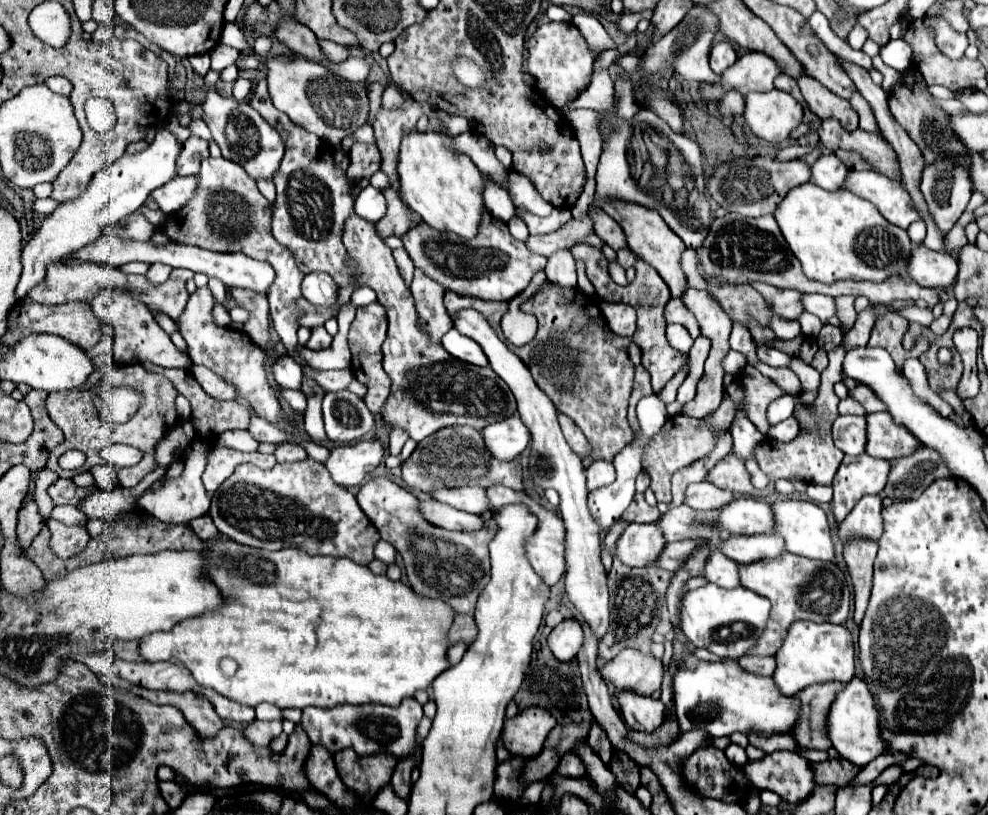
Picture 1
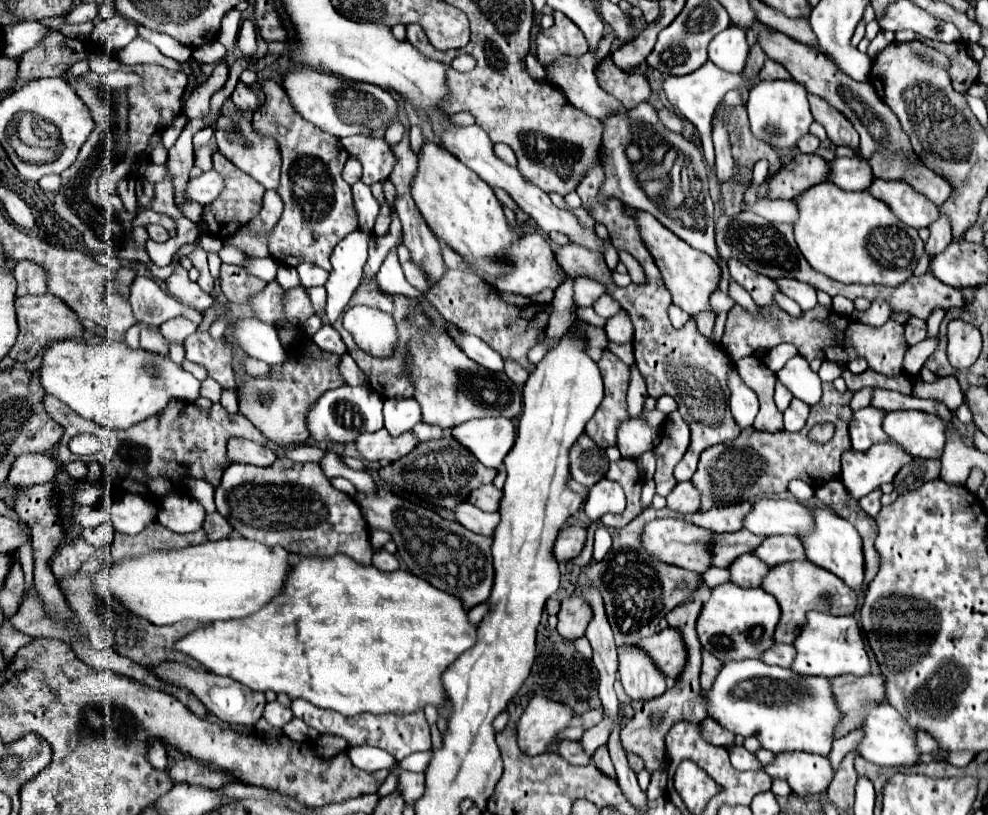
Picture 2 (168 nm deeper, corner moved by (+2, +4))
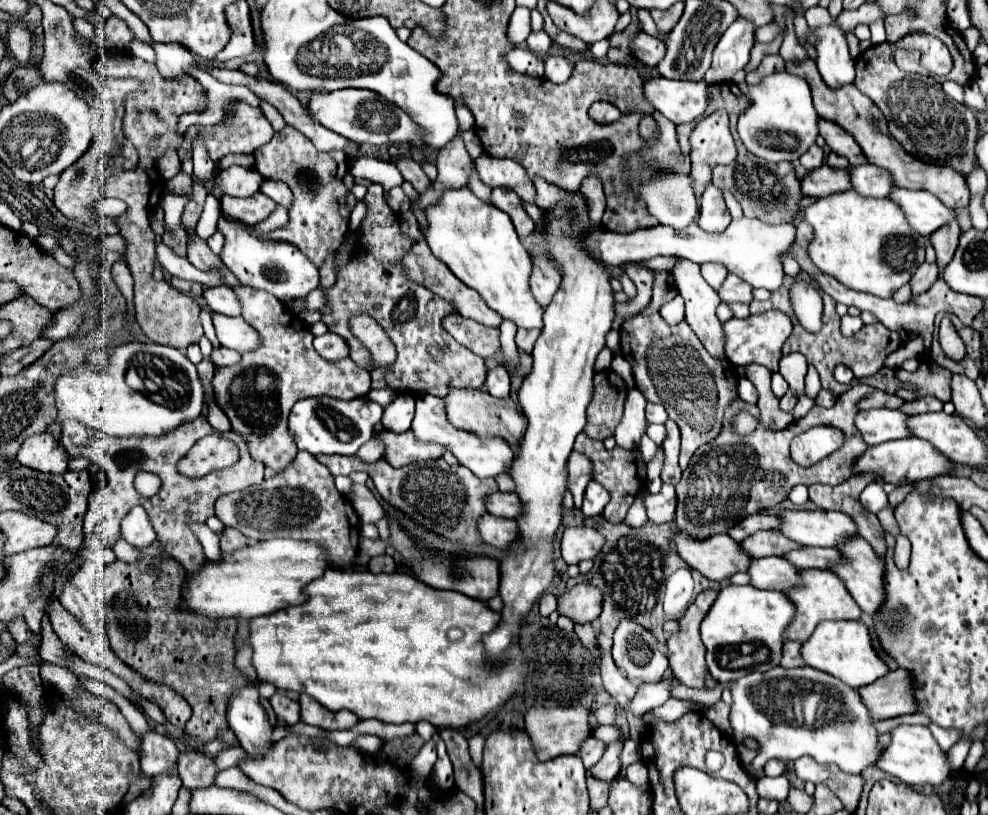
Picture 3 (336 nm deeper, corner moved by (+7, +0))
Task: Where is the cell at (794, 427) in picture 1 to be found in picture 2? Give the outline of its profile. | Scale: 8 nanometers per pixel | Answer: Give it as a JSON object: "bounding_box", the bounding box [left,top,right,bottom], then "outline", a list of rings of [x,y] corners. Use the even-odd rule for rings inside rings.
{"bounding_box":[784,399,810,431],"outline":[[[794,399],[790,407],[784,411],[784,431],[800,431],[806,425],[810,407],[800,399]]]}

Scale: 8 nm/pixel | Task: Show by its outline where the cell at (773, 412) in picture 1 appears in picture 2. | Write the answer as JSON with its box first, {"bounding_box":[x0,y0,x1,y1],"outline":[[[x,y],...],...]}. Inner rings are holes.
{"bounding_box":[774,383,792,411],"outline":[[[776,383],[776,395],[774,395],[774,401],[776,401],[776,407],[780,411],[786,411],[790,401],[792,401],[792,393],[782,385],[782,383]]]}

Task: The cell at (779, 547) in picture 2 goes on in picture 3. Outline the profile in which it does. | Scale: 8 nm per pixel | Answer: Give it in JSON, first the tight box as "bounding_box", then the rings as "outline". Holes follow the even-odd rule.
{"bounding_box":[785,547,843,569],"outline":[[[803,547],[785,555],[799,569],[831,569],[841,563],[843,555],[837,549],[823,547]]]}

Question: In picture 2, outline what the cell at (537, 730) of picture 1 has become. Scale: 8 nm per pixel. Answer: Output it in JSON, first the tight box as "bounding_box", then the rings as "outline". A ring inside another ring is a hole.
{"bounding_box":[518,697,572,755],"outline":[[[532,697],[518,723],[518,747],[526,755],[540,755],[548,743],[566,729],[572,719],[572,709],[546,697]]]}

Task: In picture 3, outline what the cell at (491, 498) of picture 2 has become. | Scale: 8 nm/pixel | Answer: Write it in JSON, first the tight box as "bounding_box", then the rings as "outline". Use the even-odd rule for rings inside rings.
{"bounding_box":[487,493,523,519],"outline":[[[493,493],[487,497],[487,511],[497,517],[515,519],[519,513],[523,513],[523,503],[519,501],[519,495],[515,493]]]}

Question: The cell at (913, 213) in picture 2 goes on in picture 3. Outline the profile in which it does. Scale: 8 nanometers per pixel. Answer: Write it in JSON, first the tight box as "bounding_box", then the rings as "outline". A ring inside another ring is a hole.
{"bounding_box":[889,189,957,237],"outline":[[[893,189],[889,199],[895,201],[899,207],[903,207],[909,225],[923,237],[929,237],[935,229],[951,221],[957,221],[955,211],[945,207],[933,193],[927,191]]]}

